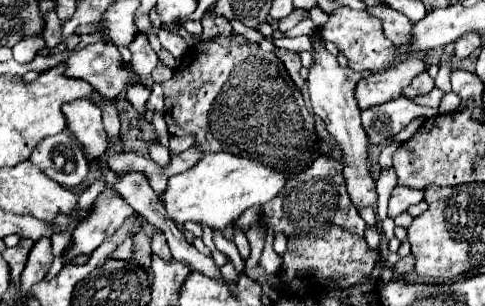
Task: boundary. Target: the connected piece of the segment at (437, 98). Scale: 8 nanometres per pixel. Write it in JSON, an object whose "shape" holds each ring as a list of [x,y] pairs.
{"shape":[[[435,87],[432,91],[430,91],[430,93],[424,96],[411,98],[411,100],[420,106],[437,108],[440,104],[443,94],[444,94],[443,91]]]}

